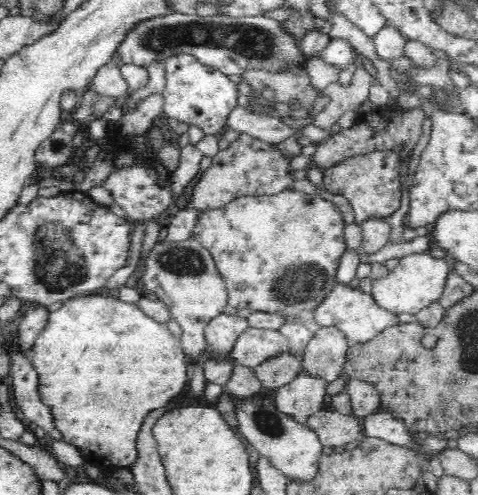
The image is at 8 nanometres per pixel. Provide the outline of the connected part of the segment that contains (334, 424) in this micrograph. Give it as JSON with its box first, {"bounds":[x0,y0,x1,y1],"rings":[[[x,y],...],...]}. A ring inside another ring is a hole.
{"bounds":[305,408,364,447],"rings":[[[329,408],[310,413],[305,424],[317,434],[322,445],[327,447],[345,446],[364,437],[358,417],[341,415]]]}

